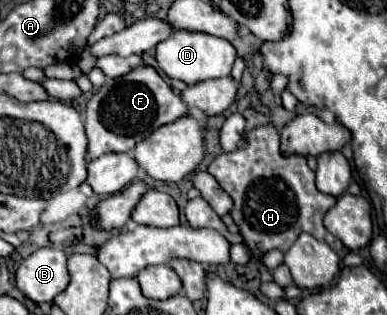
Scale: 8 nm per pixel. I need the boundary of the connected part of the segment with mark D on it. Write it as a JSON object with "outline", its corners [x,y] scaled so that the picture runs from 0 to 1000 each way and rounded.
{"outline":[[[450,95],[429,127],[419,127],[403,146],[403,190],[413,222],[424,222],[434,248],[455,248],[481,267],[506,267],[522,254],[589,241],[599,222],[605,184],[610,184],[610,152],[599,146],[599,133],[579,121],[558,121],[548,108],[527,108],[527,102]]]}

